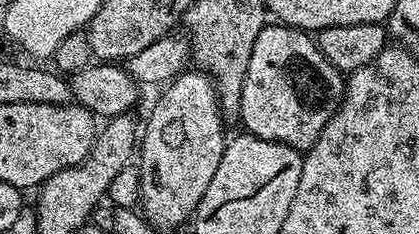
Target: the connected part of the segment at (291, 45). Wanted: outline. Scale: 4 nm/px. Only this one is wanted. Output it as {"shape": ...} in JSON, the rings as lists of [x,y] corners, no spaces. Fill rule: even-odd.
{"shape":[[[265,25],[261,29],[261,33],[257,33],[257,41],[253,41],[253,53],[249,56],[249,69],[243,78],[243,88],[241,89],[241,109],[238,118],[243,119],[242,130],[249,135],[256,135],[265,141],[277,141],[289,145],[293,149],[306,153],[309,148],[317,141],[317,137],[321,137],[321,129],[325,129],[325,125],[333,117],[333,113],[339,108],[339,101],[343,97],[345,90],[344,72],[336,69],[329,60],[321,53],[318,42],[308,32],[299,31],[296,27],[284,27],[282,25]]]}

